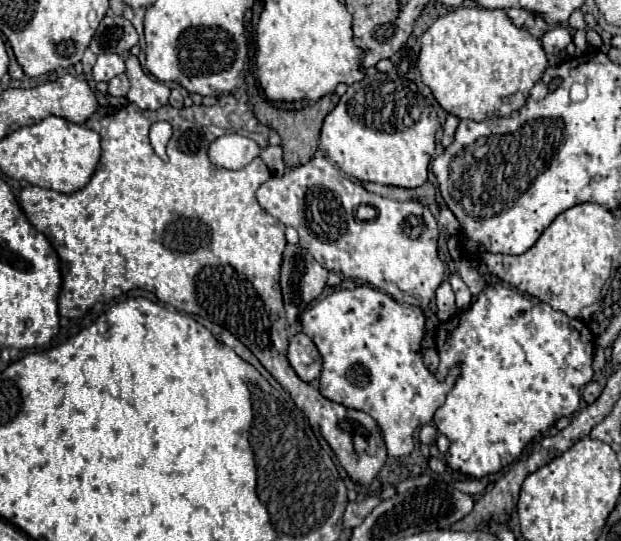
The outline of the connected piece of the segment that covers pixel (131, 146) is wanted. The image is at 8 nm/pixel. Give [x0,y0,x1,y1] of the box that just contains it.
[19,104,387,486]

